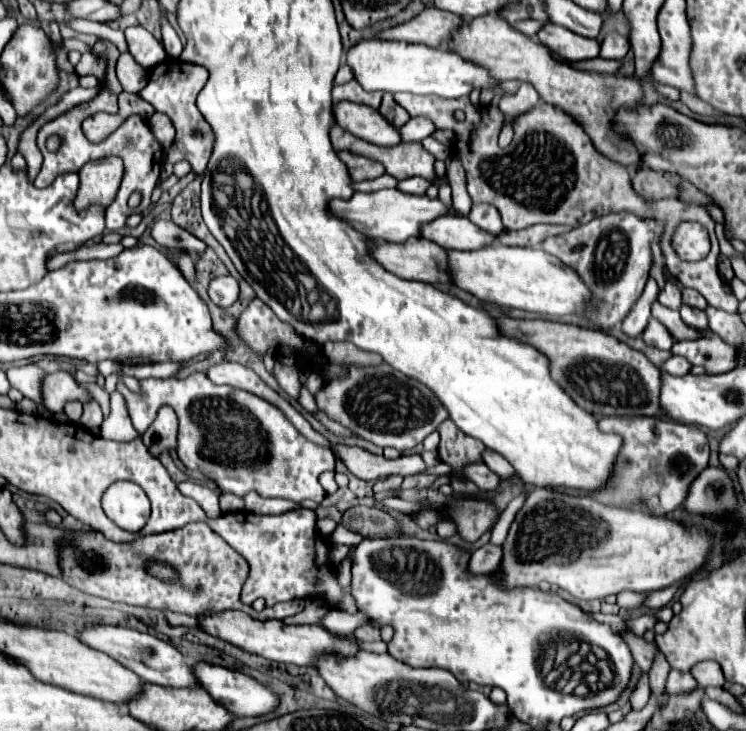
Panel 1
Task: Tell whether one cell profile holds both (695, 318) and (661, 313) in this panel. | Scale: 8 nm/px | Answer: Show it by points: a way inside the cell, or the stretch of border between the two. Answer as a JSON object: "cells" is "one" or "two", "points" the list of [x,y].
{"cells":"two","points":[[679,310],[683,322],[688,327],[691,327],[696,331],[703,332]]}

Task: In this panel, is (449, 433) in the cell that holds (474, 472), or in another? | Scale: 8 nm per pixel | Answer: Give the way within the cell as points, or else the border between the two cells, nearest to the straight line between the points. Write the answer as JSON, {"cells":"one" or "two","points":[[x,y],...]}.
{"cells":"two","points":[[460,477],[460,469],[462,469],[462,467],[466,465],[466,463],[481,460]]}

